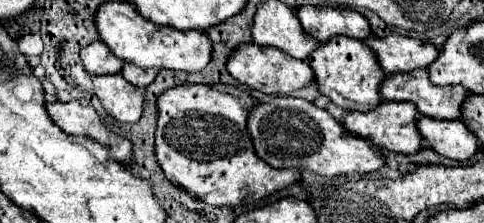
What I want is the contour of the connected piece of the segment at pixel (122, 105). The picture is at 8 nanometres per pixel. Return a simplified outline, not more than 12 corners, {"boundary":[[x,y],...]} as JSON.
{"boundary":[[122,74],[94,76],[96,96],[118,122],[142,116],[144,92]]}

